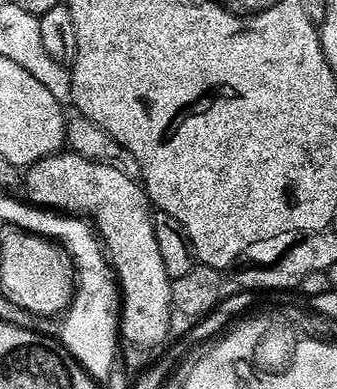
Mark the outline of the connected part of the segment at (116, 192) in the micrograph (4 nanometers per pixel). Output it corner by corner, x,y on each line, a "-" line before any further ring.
72,150
52,152
47,158
36,160
34,164
29,165
24,176
25,188
30,196
28,199
34,205
46,210
60,210
65,214
76,214
78,217
88,218
95,225
119,285
121,294
120,335
124,339
126,336
131,343
138,344
141,348
153,348
156,344
163,343
169,336
169,323
172,322
173,316
175,317
175,309
169,275
163,266
163,258
159,254
159,242
155,242
151,205
148,196
145,195
144,187
127,174
123,174
123,170
115,170
115,166
95,162

